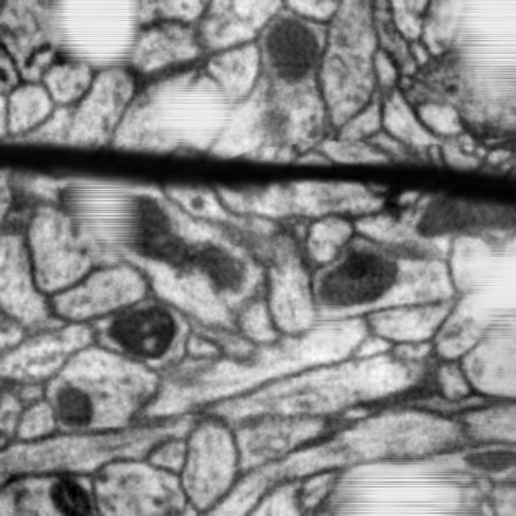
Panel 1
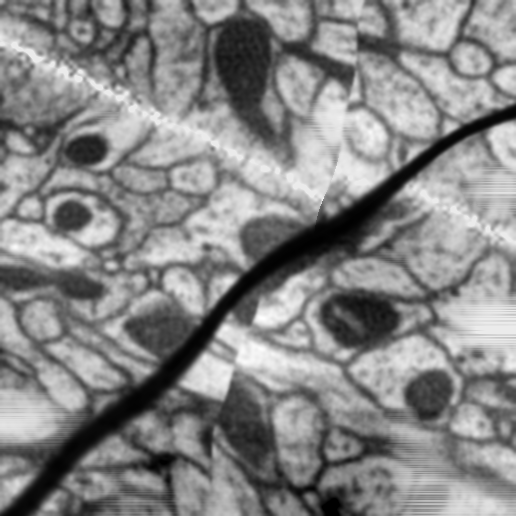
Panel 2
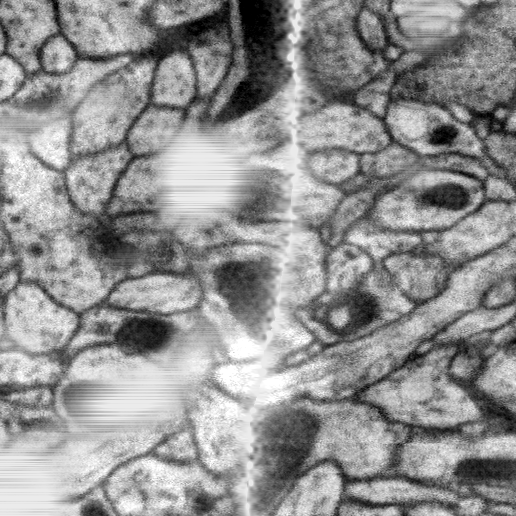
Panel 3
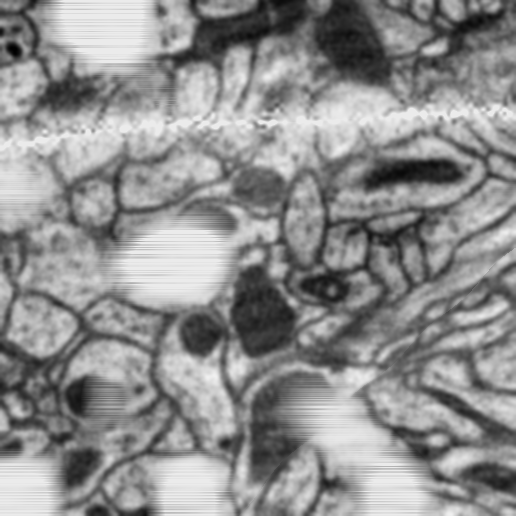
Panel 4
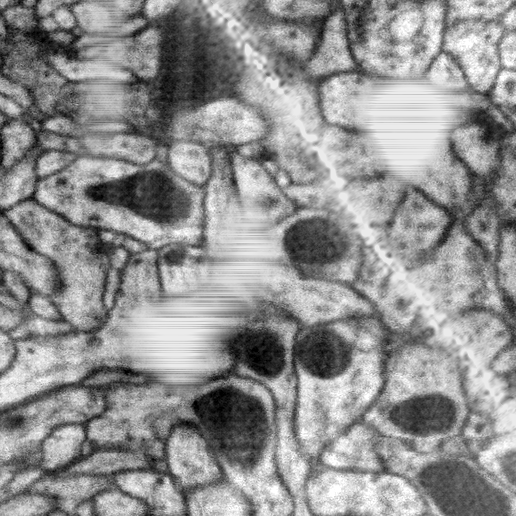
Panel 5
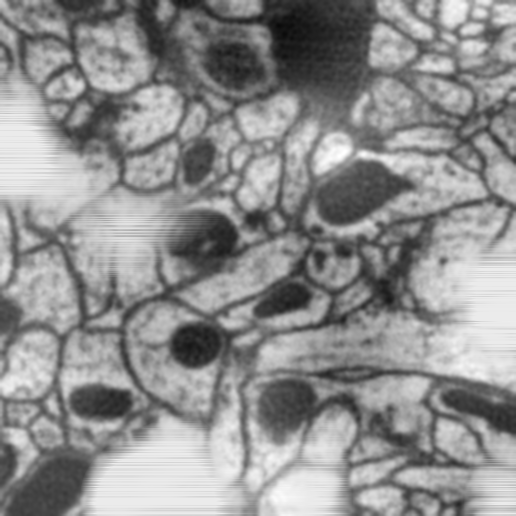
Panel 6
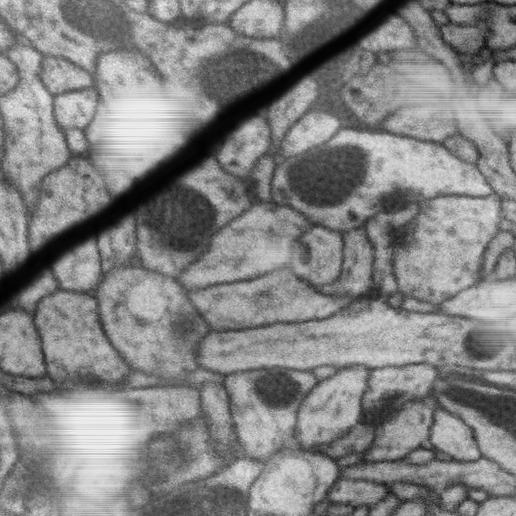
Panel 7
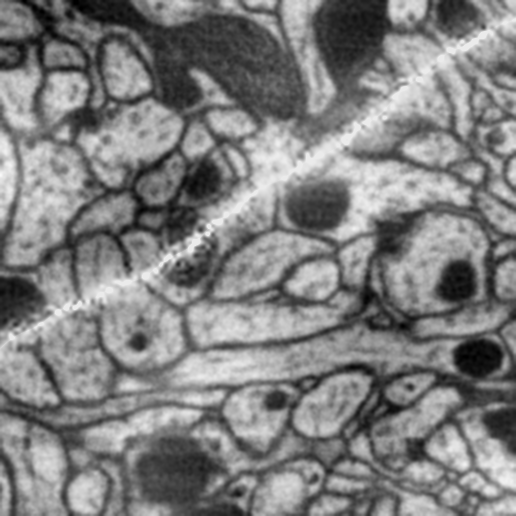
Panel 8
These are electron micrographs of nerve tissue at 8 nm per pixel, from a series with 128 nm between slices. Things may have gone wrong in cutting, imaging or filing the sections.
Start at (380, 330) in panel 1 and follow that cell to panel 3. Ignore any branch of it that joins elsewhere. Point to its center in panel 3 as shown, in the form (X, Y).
(480, 320)

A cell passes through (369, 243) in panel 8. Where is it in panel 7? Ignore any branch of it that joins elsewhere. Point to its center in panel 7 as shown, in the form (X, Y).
(356, 277)

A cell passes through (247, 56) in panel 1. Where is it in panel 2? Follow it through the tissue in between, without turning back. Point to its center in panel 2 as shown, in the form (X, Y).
(297, 81)

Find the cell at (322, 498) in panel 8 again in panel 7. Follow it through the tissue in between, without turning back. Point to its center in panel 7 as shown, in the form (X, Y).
(348, 492)

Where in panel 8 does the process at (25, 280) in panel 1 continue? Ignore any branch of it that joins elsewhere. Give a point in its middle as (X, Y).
(21, 377)

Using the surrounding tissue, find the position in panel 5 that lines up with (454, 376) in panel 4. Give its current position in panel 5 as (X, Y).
(39, 368)

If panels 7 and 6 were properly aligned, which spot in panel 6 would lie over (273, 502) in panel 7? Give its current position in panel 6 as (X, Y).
(278, 509)

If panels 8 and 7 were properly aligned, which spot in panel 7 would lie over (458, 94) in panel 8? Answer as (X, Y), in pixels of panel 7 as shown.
(450, 65)

